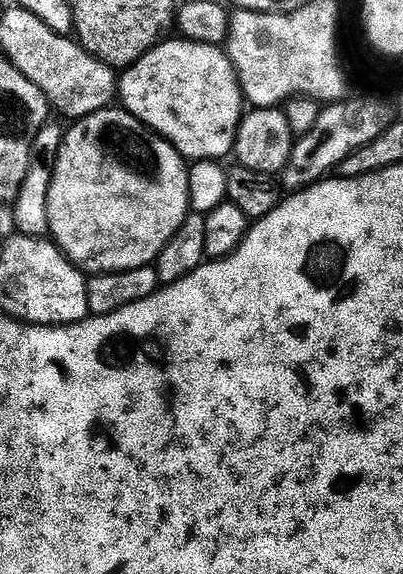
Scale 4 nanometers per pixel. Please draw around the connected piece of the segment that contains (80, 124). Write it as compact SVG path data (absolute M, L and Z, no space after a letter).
M109 107L100 109L89 117L81 117L75 122L73 129L69 128L64 135L64 142L60 148L60 154L54 167L54 175L50 183L50 199L48 200L48 228L64 256L79 267L85 274L95 275L98 273L117 273L126 271L134 267L152 265L157 255L166 247L166 243L182 227L182 223L187 219L190 212L190 202L188 200L188 170L185 158L180 156L172 144L166 138L149 129L144 122L139 121L133 113L128 112L123 107Z

